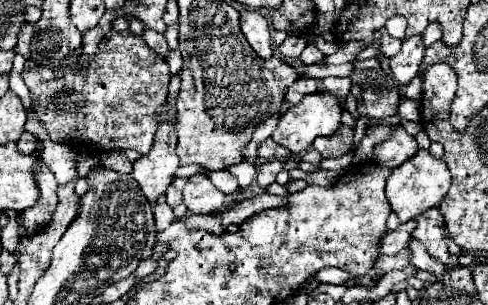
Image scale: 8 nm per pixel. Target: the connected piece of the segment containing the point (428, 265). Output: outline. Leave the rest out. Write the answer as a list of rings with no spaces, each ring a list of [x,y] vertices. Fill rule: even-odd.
[[[409,241],[409,251],[411,251],[411,265],[417,267],[417,269],[425,269],[425,271],[431,271],[433,275],[443,275],[447,271],[445,265],[433,261],[433,257],[427,253],[427,249],[417,241]]]

